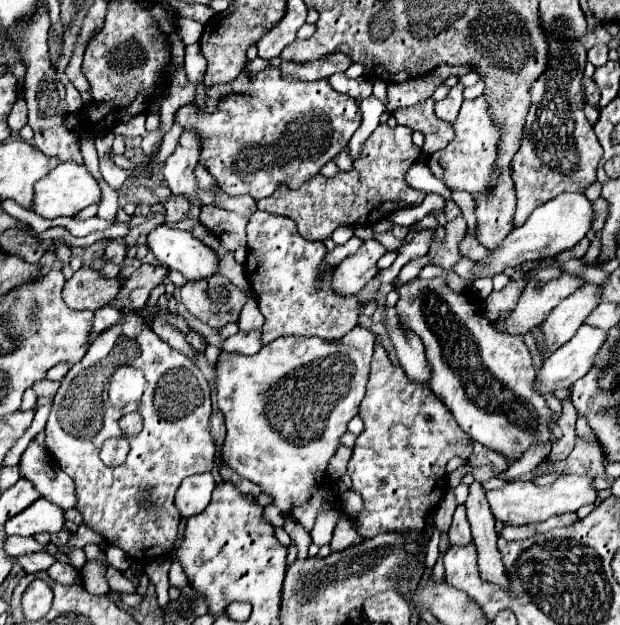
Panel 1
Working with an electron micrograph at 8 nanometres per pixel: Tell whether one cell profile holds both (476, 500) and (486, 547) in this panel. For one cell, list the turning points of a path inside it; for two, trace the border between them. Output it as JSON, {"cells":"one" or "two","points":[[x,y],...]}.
{"cells":"one","points":[[480,524]]}

